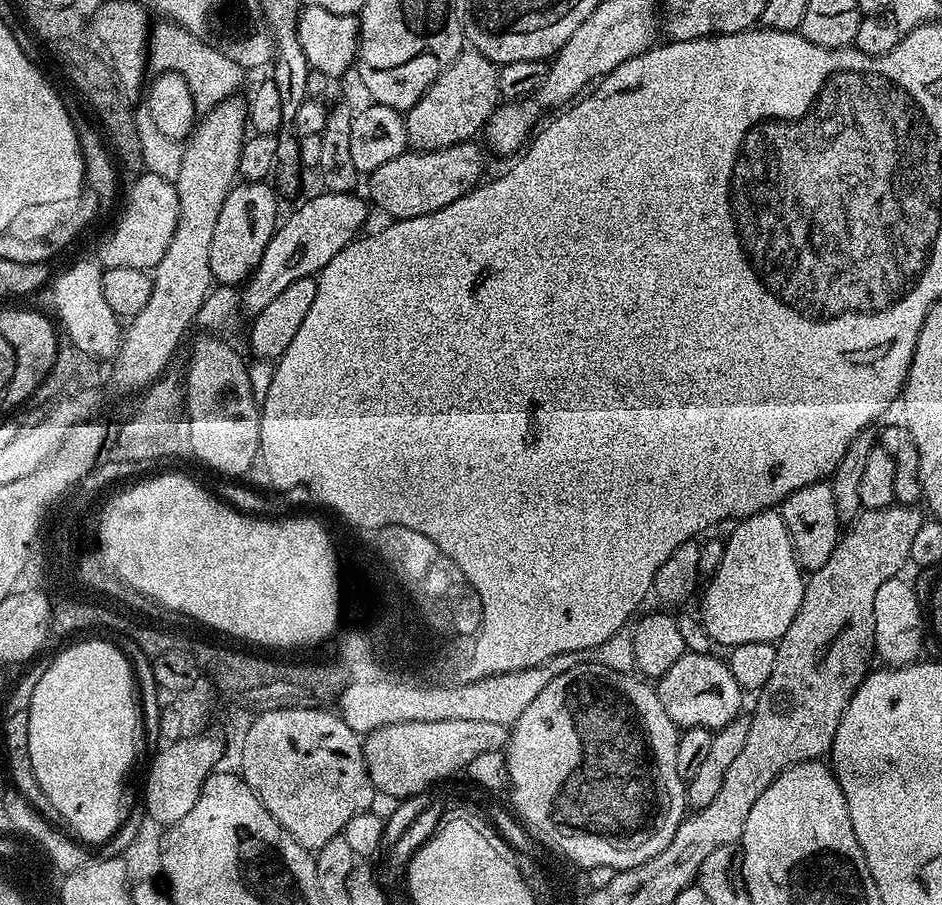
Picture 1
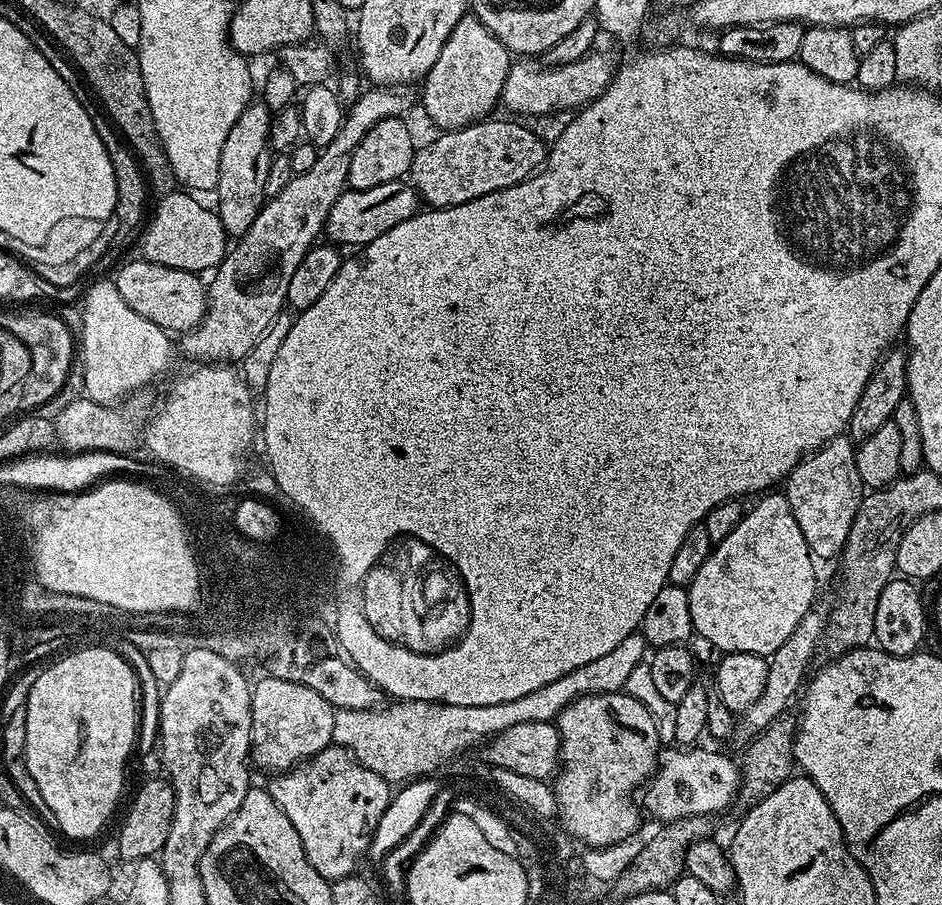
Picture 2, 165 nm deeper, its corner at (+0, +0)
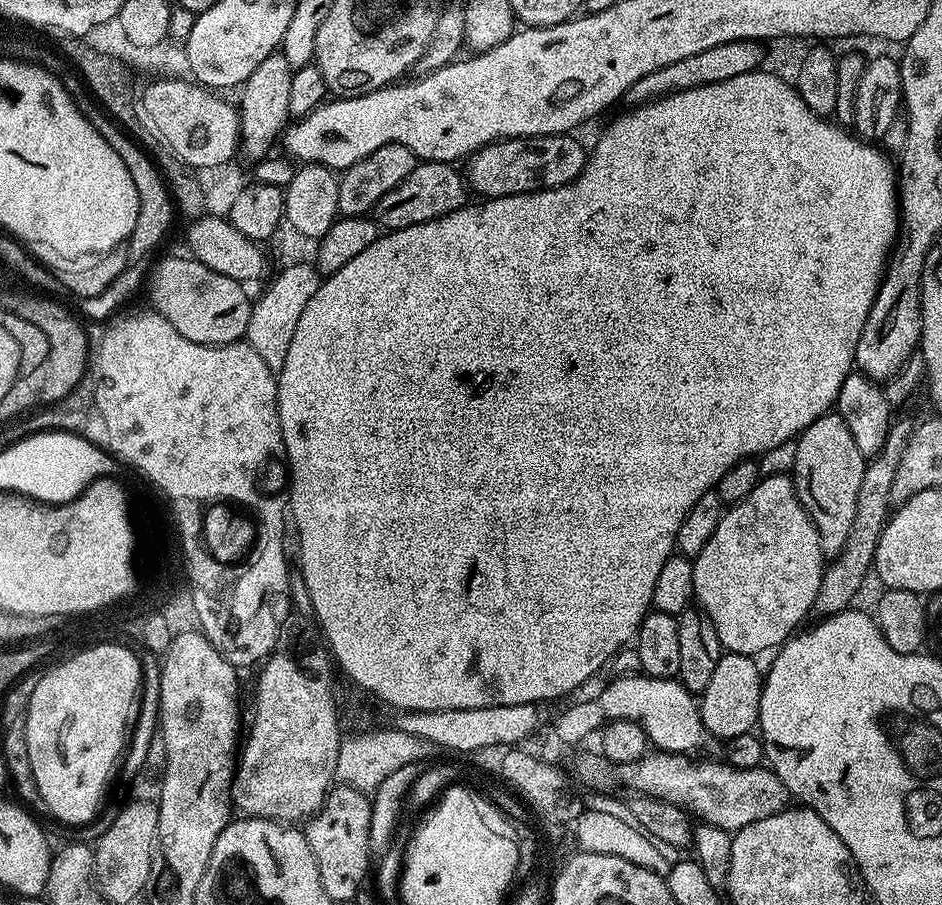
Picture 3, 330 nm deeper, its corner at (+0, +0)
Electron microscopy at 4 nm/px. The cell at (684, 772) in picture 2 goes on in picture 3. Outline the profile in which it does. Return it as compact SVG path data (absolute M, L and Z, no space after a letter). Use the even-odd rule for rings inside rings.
M649 751L639 760L617 762L596 752L580 752L572 760L570 772L585 789L611 793L612 788L633 788L633 793L653 796L671 804L686 806L693 817L733 834L740 829L784 811L790 804L790 793L771 767L736 768L716 758L692 760L691 755Z

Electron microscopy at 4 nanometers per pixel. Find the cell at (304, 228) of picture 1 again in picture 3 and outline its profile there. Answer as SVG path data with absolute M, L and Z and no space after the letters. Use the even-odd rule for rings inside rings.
M420 162L412 173L390 194L382 194L374 209L374 219L381 229L391 230L418 226L427 220L437 220L454 210L464 207L470 200L470 188L461 169L448 162Z

